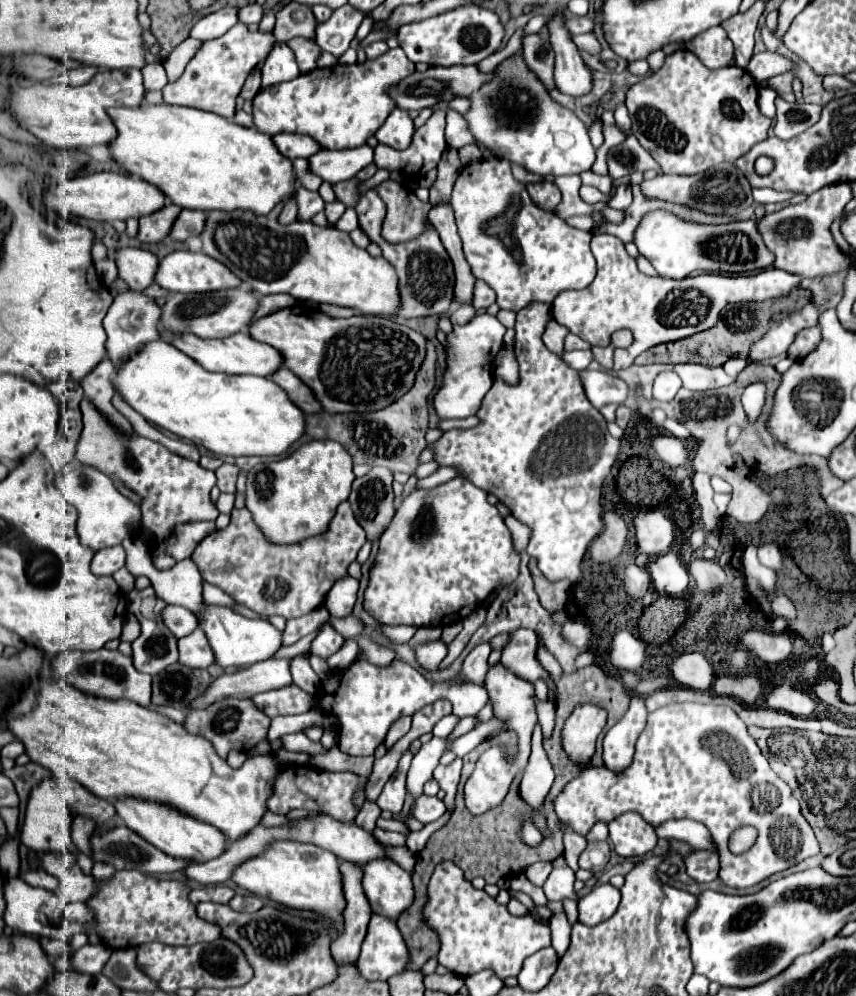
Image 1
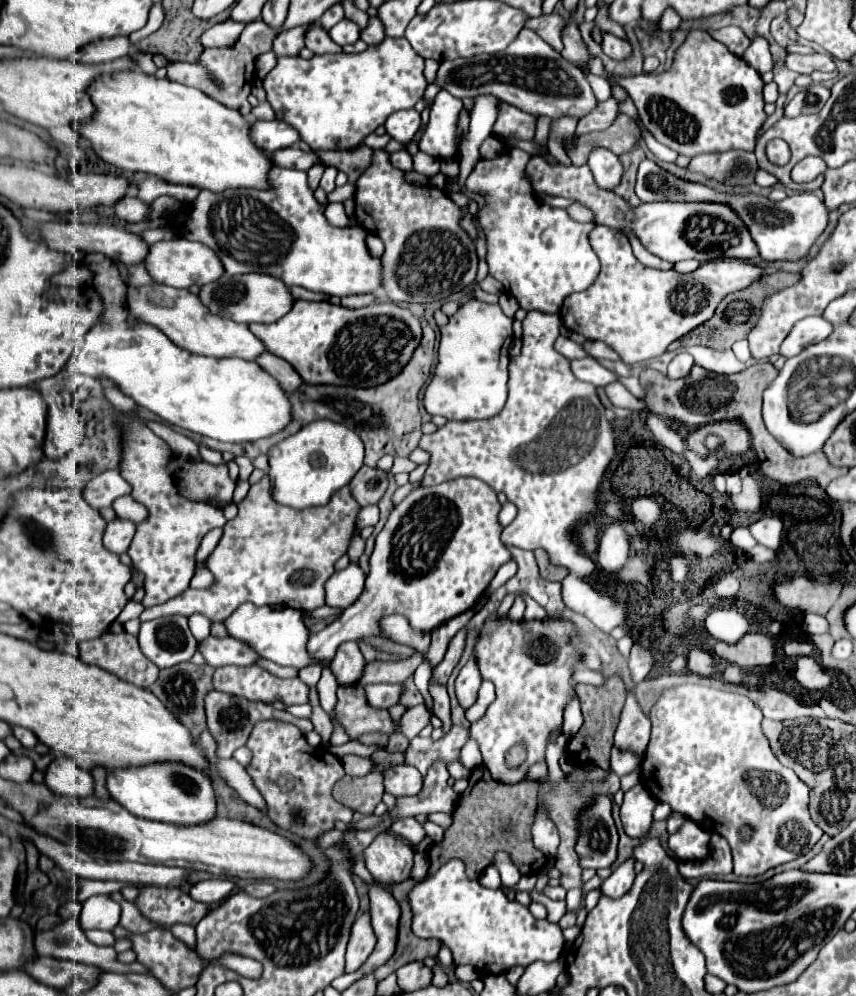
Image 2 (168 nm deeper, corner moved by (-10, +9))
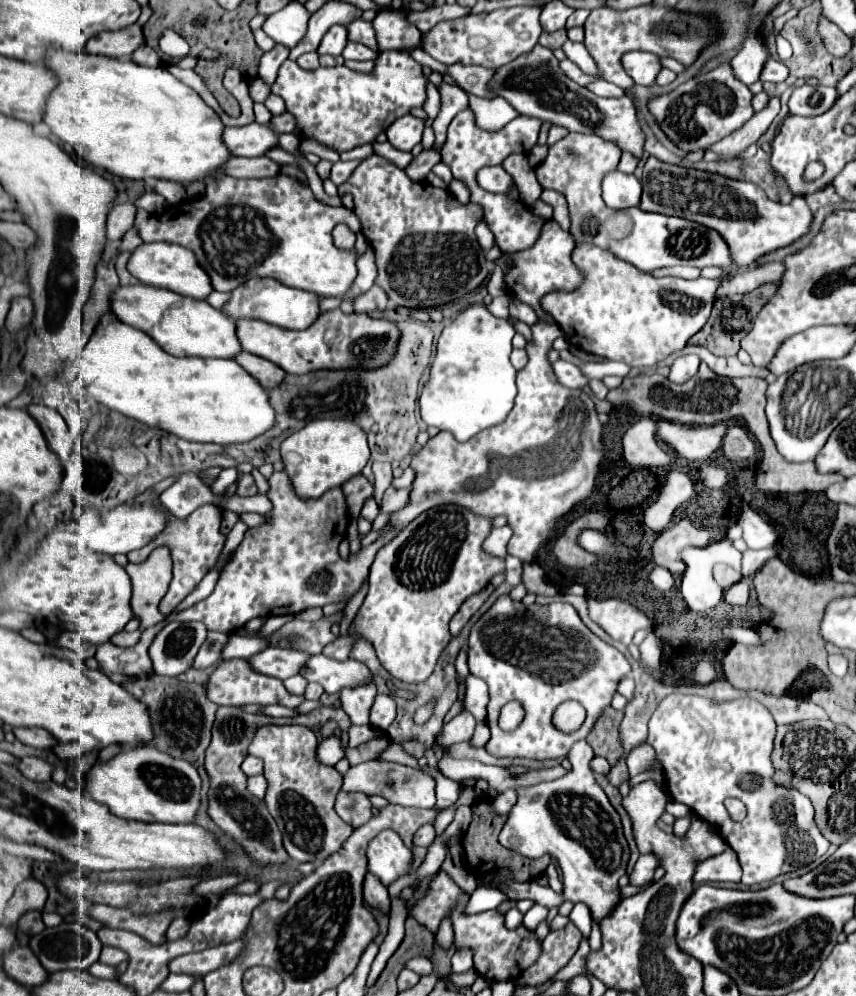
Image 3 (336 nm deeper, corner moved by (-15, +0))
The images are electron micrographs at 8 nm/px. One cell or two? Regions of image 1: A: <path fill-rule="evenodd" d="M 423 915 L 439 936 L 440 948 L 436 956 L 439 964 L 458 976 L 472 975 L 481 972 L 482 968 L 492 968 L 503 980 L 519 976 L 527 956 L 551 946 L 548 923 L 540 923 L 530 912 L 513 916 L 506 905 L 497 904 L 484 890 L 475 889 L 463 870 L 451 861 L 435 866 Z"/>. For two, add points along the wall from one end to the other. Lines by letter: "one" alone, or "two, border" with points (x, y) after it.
A: one

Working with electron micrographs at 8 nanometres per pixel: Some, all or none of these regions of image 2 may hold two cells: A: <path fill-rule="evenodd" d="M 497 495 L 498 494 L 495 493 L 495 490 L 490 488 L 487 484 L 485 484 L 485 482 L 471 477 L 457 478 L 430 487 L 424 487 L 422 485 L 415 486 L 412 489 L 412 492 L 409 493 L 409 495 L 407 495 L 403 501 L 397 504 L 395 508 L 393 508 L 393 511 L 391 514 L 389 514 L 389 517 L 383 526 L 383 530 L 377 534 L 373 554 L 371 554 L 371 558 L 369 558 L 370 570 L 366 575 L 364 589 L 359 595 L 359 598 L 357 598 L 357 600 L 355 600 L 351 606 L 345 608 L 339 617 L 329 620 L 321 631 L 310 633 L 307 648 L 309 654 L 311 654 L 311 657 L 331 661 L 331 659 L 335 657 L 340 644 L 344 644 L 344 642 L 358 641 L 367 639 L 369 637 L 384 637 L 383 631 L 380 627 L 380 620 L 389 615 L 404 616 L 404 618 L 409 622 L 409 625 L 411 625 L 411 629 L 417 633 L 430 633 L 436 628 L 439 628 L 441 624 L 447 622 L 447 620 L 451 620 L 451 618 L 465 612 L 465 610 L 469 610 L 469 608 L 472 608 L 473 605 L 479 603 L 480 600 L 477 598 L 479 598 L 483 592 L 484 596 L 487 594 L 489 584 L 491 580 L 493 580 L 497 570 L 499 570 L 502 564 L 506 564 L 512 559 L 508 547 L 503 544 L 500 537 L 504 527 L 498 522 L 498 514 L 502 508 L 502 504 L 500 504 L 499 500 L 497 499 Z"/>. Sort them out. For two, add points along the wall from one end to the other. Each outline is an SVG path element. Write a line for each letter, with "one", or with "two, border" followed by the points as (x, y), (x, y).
A: one

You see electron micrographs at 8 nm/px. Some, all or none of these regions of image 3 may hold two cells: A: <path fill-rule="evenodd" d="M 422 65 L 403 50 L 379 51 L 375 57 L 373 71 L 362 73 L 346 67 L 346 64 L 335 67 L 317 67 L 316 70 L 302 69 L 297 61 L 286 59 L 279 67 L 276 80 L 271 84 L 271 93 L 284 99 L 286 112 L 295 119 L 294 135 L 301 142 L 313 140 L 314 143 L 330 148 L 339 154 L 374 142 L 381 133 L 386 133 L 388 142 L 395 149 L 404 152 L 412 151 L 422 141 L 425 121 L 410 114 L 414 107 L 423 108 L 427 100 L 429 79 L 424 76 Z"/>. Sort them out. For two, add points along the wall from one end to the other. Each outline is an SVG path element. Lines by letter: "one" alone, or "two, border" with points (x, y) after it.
A: two, border (409, 114), (400, 116), (385, 132)

